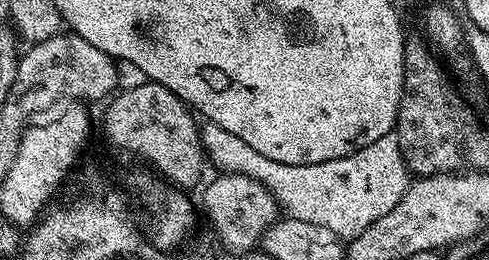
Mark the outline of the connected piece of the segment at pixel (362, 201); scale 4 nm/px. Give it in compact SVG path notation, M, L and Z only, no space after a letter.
M204 121L201 126L203 153L206 161L216 166L216 171L249 176L265 187L278 202L286 217L305 220L305 224L317 224L317 228L329 228L338 238L356 238L373 220L381 220L405 196L409 185L409 171L401 156L401 144L395 133L373 140L365 148L337 160L325 160L325 164L277 164L269 156L261 156L241 136L225 132L217 124Z

